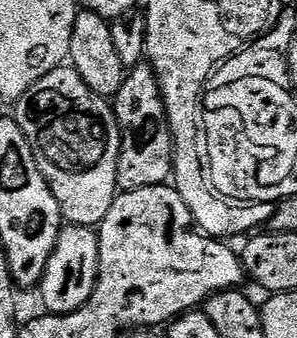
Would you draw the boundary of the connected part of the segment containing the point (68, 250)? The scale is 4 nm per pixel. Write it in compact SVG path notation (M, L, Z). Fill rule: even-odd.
M64 226L57 237L57 245L45 265L37 294L43 298L44 312L68 315L81 309L91 300L99 276L99 237L90 227Z

